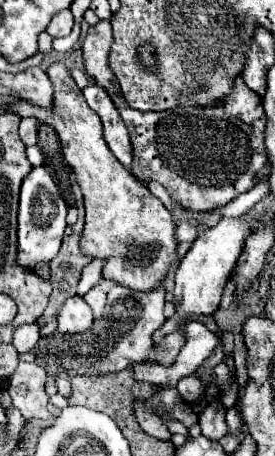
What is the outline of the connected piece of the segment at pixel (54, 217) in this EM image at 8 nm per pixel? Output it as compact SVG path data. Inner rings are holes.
M41 166L33 168L21 186L21 200L19 200L19 228L17 228L17 238L19 238L19 248L17 248L17 264L33 270L37 264L51 262L61 246L63 232L65 232L65 216L67 216L67 204L63 196L59 194L59 188L51 174Z

